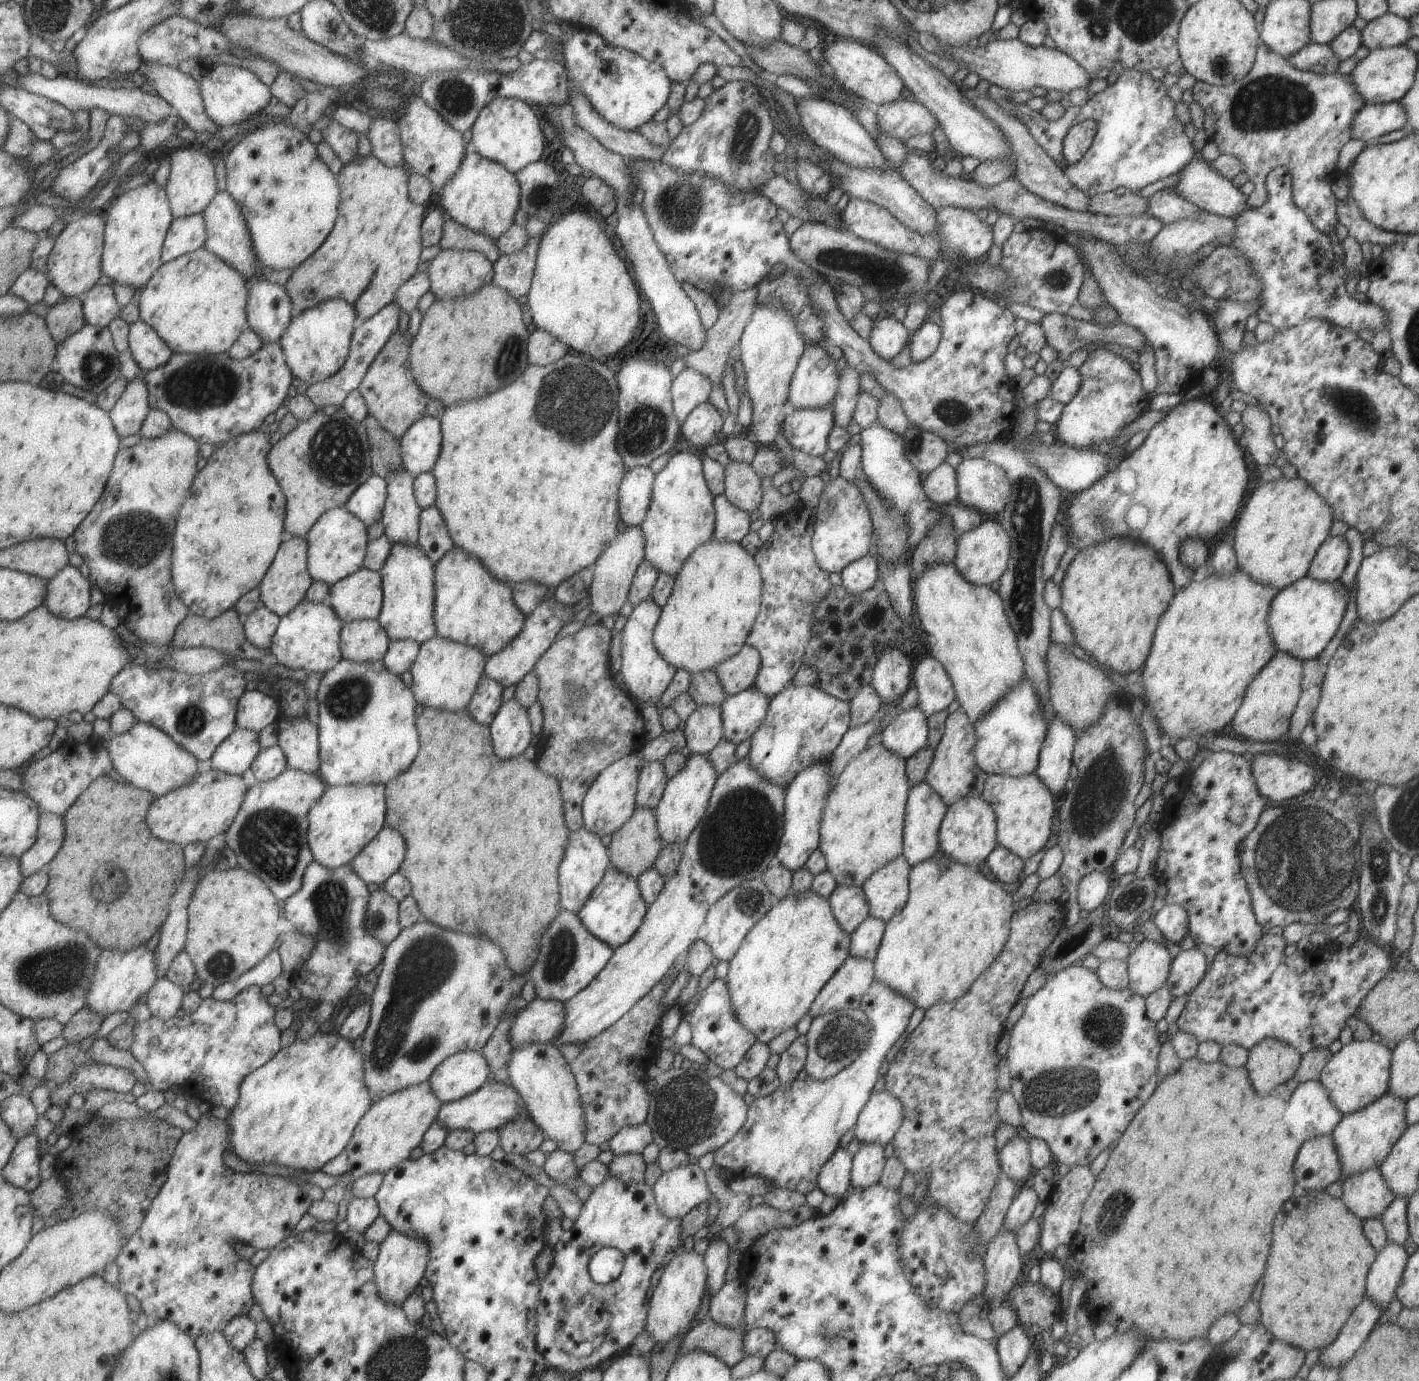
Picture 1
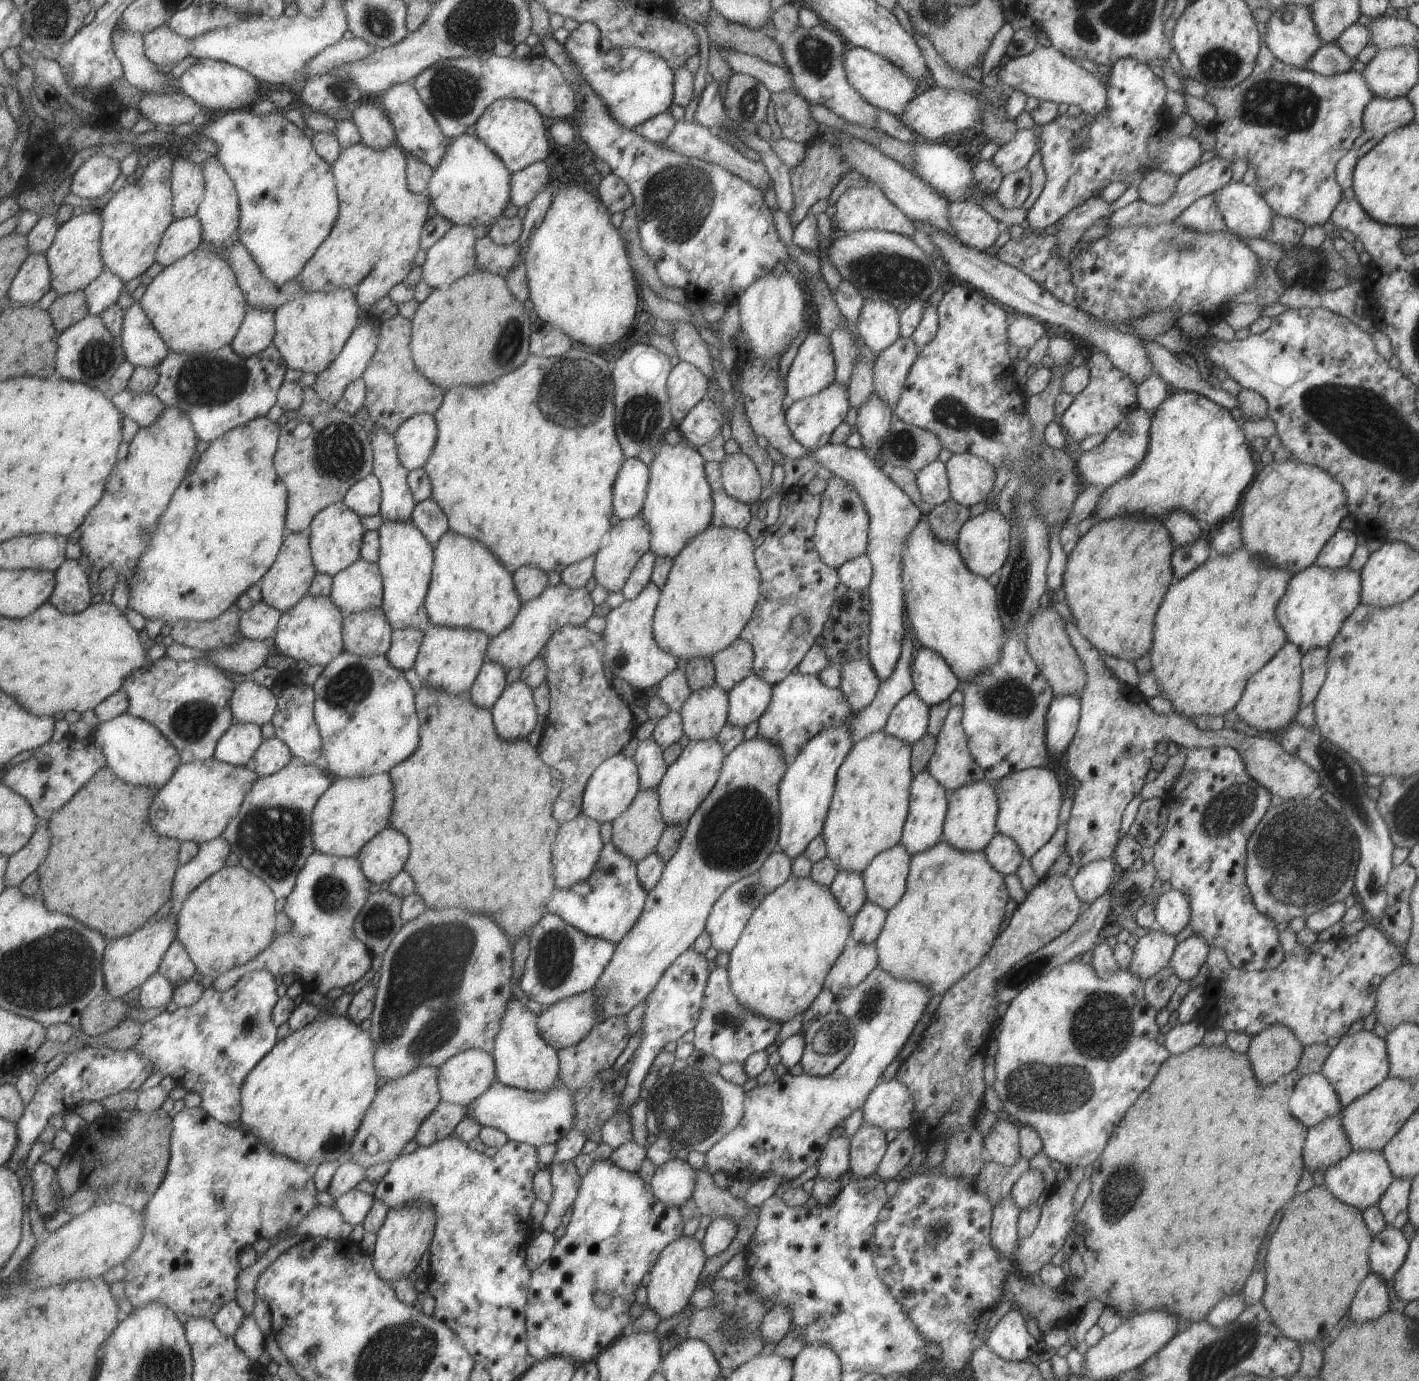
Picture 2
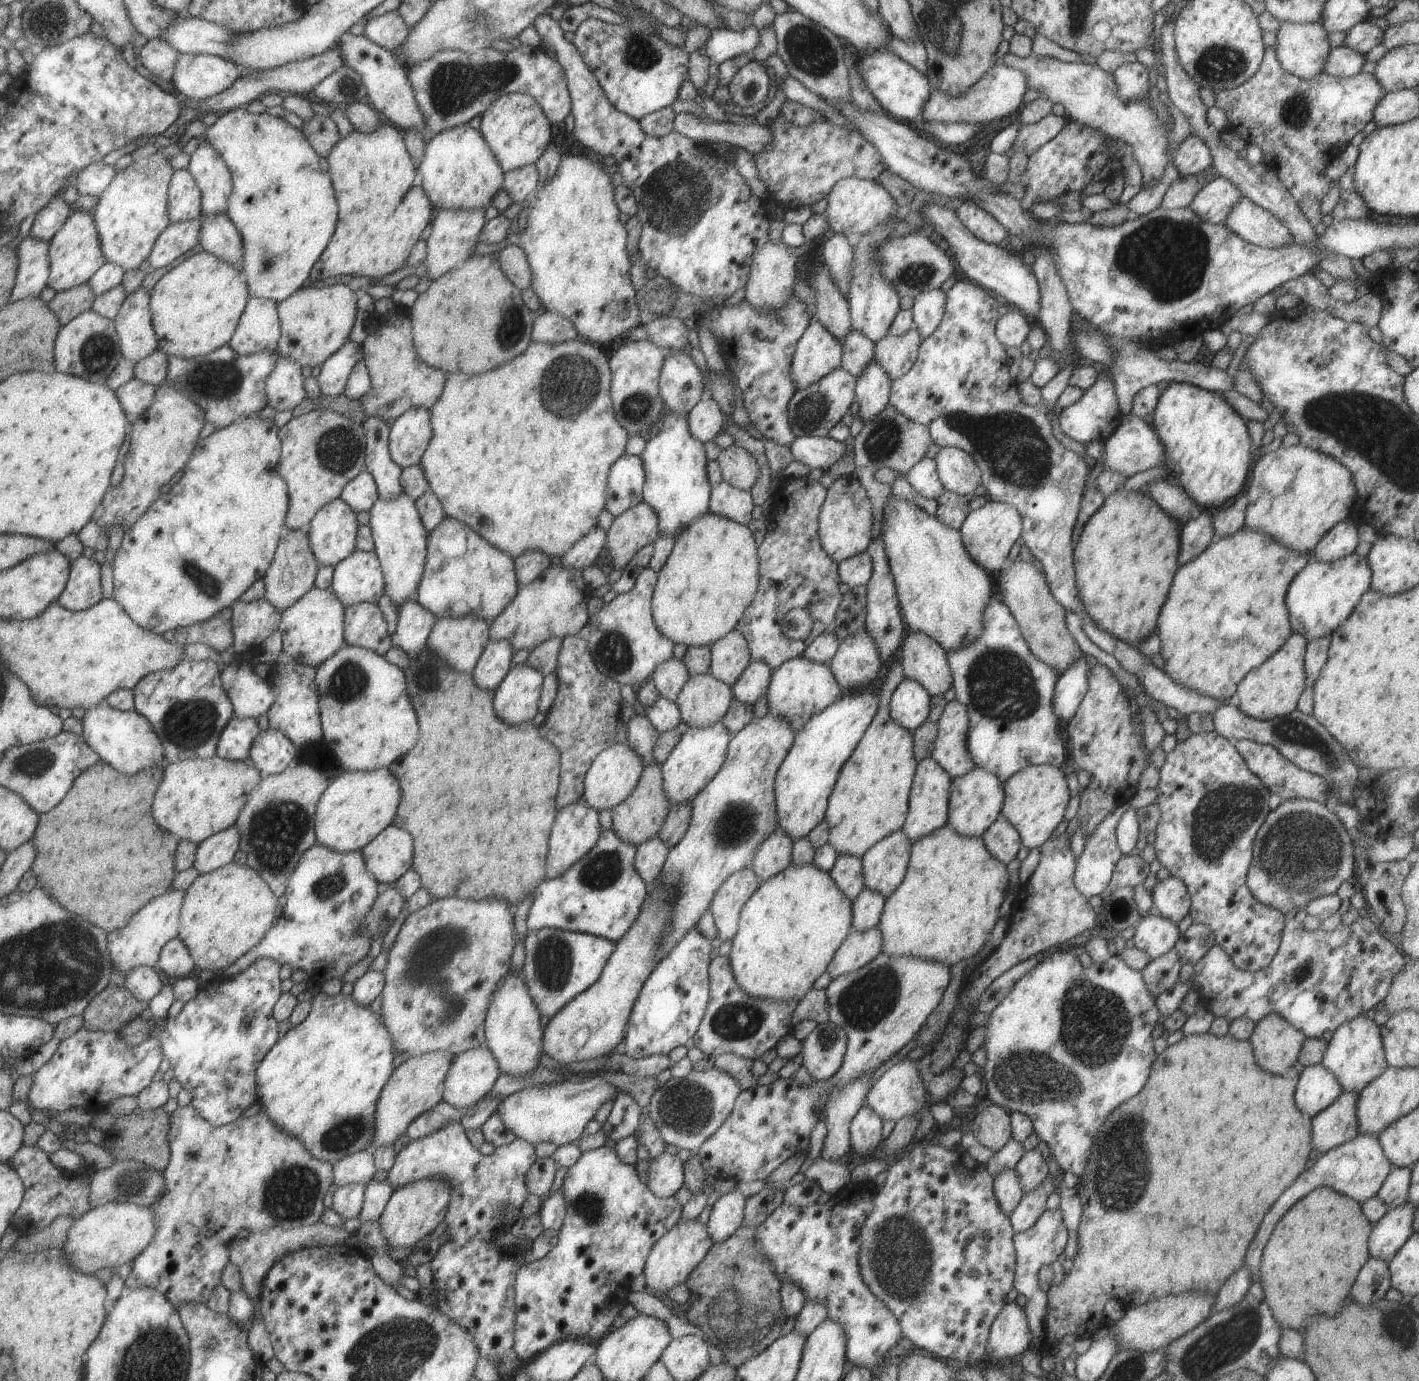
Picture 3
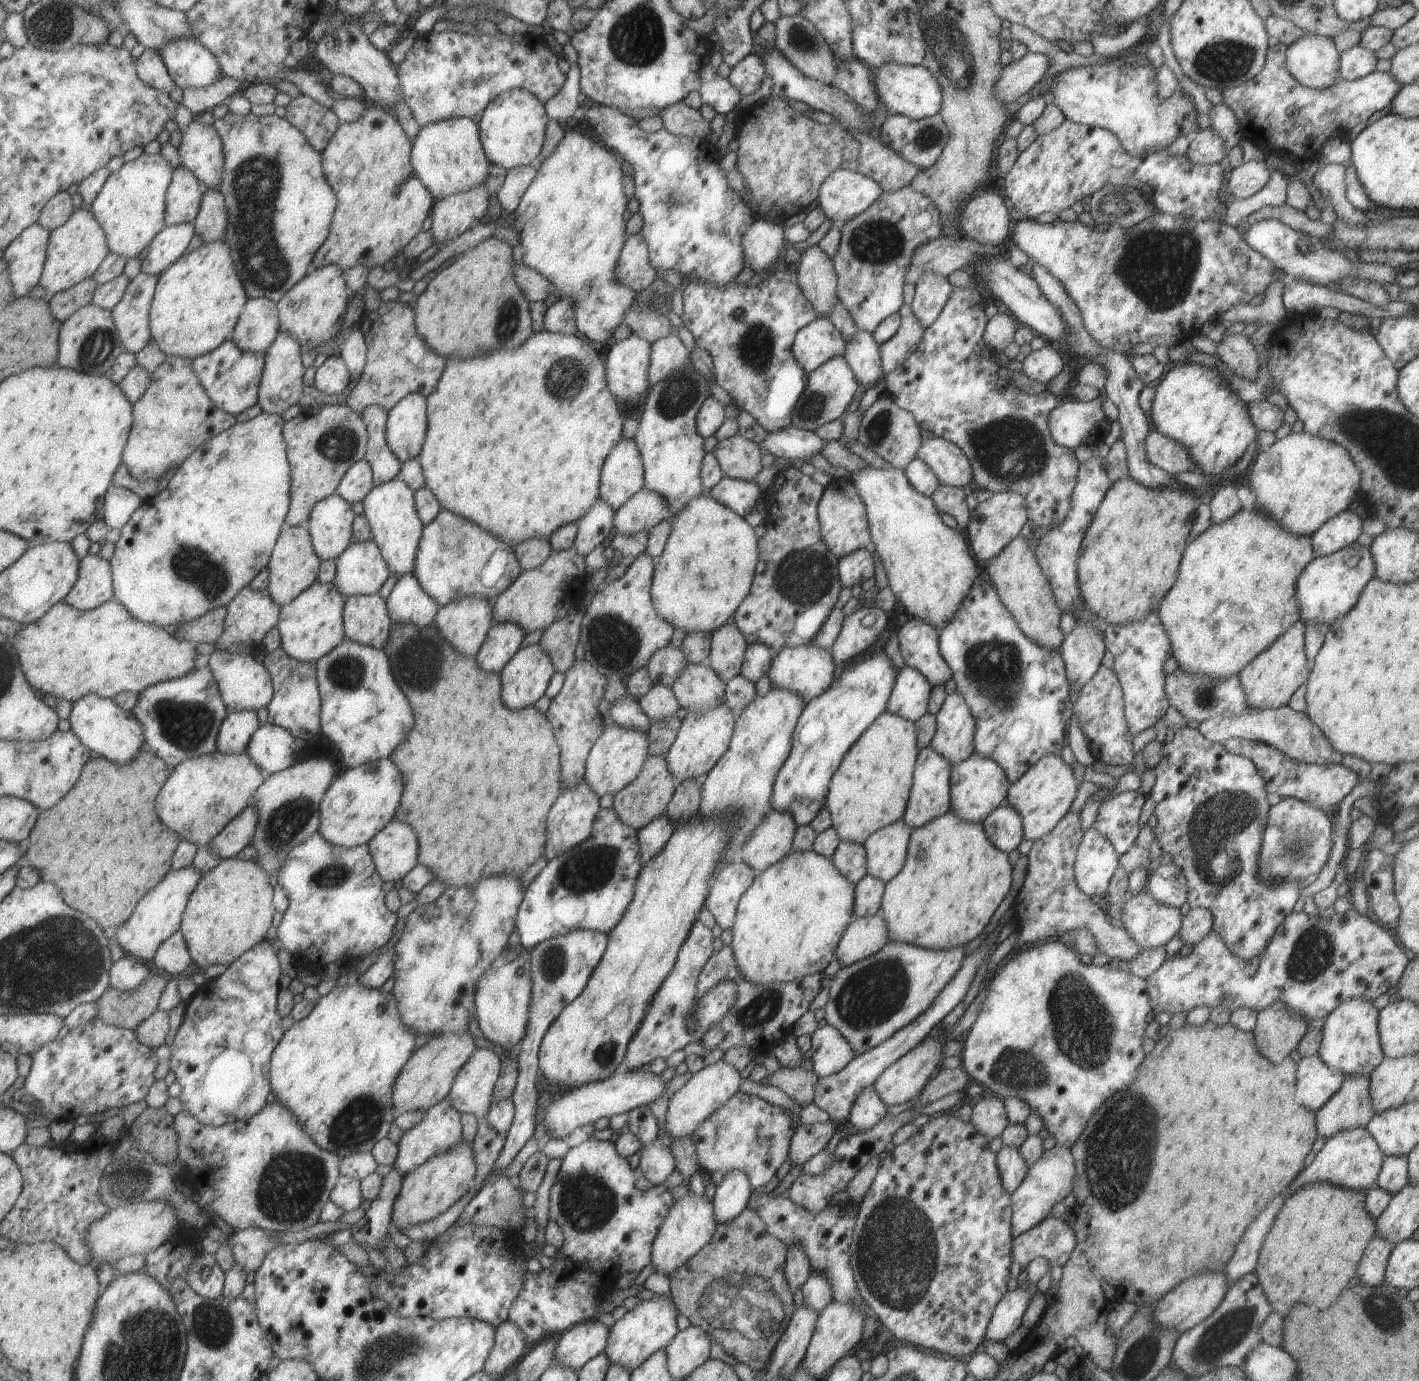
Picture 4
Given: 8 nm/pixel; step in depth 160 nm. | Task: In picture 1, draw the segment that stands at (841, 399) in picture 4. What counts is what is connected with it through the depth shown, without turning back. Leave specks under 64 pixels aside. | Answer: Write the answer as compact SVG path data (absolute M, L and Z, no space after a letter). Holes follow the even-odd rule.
M831 404L822 409L792 409L781 428L791 448L818 457L828 449L826 438L833 425Z

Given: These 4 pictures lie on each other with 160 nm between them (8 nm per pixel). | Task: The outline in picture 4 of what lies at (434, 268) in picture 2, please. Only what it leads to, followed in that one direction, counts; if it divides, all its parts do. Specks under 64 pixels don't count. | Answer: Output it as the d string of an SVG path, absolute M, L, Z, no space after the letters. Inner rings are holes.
M477 185L469 191L455 193L432 203L429 232L433 243L442 247L486 218L490 196L485 192L484 185Z

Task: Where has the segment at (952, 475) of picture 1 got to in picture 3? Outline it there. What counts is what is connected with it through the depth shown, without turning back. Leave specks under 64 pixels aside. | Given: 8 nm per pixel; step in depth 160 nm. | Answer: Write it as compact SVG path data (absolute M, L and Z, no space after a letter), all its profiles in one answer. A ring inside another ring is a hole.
M921 458L913 464L904 475L914 492L925 499L936 500L943 494L943 486L939 482L935 470L935 462L931 458Z

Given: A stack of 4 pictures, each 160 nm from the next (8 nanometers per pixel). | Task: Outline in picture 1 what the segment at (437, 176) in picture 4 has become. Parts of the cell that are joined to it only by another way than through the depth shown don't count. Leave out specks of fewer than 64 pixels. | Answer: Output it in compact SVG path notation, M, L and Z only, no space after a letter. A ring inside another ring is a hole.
M470 146L460 169L440 188L437 195L443 212L470 231L496 241L512 224L520 199L520 186L514 173L502 164L479 156Z

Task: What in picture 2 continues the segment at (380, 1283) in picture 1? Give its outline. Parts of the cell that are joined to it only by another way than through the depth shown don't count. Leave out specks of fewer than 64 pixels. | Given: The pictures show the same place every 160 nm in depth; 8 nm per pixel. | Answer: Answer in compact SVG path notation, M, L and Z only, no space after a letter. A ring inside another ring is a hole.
M413 1203L400 1209L389 1209L381 1228L376 1232L372 1251L372 1267L379 1278L390 1285L405 1277L413 1278L419 1258L428 1249L434 1233L435 1215L432 1207Z

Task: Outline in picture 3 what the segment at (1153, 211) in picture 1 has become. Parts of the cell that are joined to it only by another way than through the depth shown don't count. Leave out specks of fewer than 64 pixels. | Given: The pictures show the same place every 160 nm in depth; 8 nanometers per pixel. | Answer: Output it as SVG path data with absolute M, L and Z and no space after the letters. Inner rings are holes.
M1007 52L1000 61L1004 66L1017 68L1021 72L1025 72L1027 78L1027 89L1039 91L1042 97L1047 98L1049 102L1060 104L1065 110L1064 116L1069 121L1074 121L1094 130L1099 130L1107 138L1115 139L1123 142L1129 151L1131 151L1133 161L1137 162L1142 175L1142 188L1153 188L1155 184L1159 184L1159 178L1165 172L1164 164L1166 163L1166 148L1168 146L1169 124L1167 121L1159 123L1155 114L1155 109L1151 105L1149 98L1141 98L1141 100L1121 100L1117 91L1117 84L1113 74L1101 70L1096 64L1082 64L1059 62L1055 58L1047 56L1039 56L1030 53L1027 57L1021 58Z

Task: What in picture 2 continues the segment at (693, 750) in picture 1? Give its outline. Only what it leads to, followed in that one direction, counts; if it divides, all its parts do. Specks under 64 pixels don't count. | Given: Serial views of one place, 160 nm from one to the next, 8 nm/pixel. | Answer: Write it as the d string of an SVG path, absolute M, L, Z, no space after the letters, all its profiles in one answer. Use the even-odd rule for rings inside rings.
M717 685L691 691L682 704L682 734L689 741L708 741L727 723L728 696Z

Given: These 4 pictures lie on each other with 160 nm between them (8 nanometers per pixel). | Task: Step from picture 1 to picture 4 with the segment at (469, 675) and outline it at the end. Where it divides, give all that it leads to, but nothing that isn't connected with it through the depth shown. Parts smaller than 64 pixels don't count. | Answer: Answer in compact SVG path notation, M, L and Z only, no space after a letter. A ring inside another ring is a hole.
M469 595L438 607L432 625L458 653L474 657L492 622L491 602Z

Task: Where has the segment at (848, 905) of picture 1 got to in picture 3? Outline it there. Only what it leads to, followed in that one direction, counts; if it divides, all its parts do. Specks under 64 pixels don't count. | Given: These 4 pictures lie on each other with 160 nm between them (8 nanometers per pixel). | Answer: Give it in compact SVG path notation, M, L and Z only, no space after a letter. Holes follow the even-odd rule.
M839 854L828 874L837 884L837 888L851 900L851 903L853 903L853 898L865 888L862 863L857 856Z

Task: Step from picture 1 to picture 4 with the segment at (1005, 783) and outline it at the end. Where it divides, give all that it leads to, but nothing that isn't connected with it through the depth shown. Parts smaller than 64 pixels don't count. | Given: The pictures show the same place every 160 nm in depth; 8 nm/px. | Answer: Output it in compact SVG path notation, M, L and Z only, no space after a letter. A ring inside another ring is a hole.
M1042 756L1030 766L1015 782L1010 783L1006 792L1007 803L1022 820L1023 839L1037 840L1051 832L1059 819L1065 816L1075 798L1078 782L1074 772L1060 756Z

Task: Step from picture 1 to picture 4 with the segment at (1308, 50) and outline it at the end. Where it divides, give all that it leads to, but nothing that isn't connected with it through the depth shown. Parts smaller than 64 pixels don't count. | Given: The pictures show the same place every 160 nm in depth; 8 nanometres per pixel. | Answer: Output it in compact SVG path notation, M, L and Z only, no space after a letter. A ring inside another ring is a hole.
M1355 45L1339 53L1338 75L1348 81L1361 78L1375 70L1377 59L1374 52Z

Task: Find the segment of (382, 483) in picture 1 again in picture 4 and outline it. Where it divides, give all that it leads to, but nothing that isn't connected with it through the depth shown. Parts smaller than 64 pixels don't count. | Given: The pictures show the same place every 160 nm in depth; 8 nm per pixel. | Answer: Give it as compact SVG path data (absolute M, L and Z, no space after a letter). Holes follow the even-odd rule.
M363 458L345 472L335 494L353 504L362 501L373 487L371 467Z

